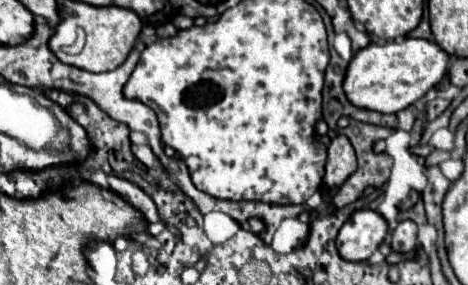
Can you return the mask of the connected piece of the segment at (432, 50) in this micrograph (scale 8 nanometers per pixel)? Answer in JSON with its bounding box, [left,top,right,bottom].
[343,38,449,114]

